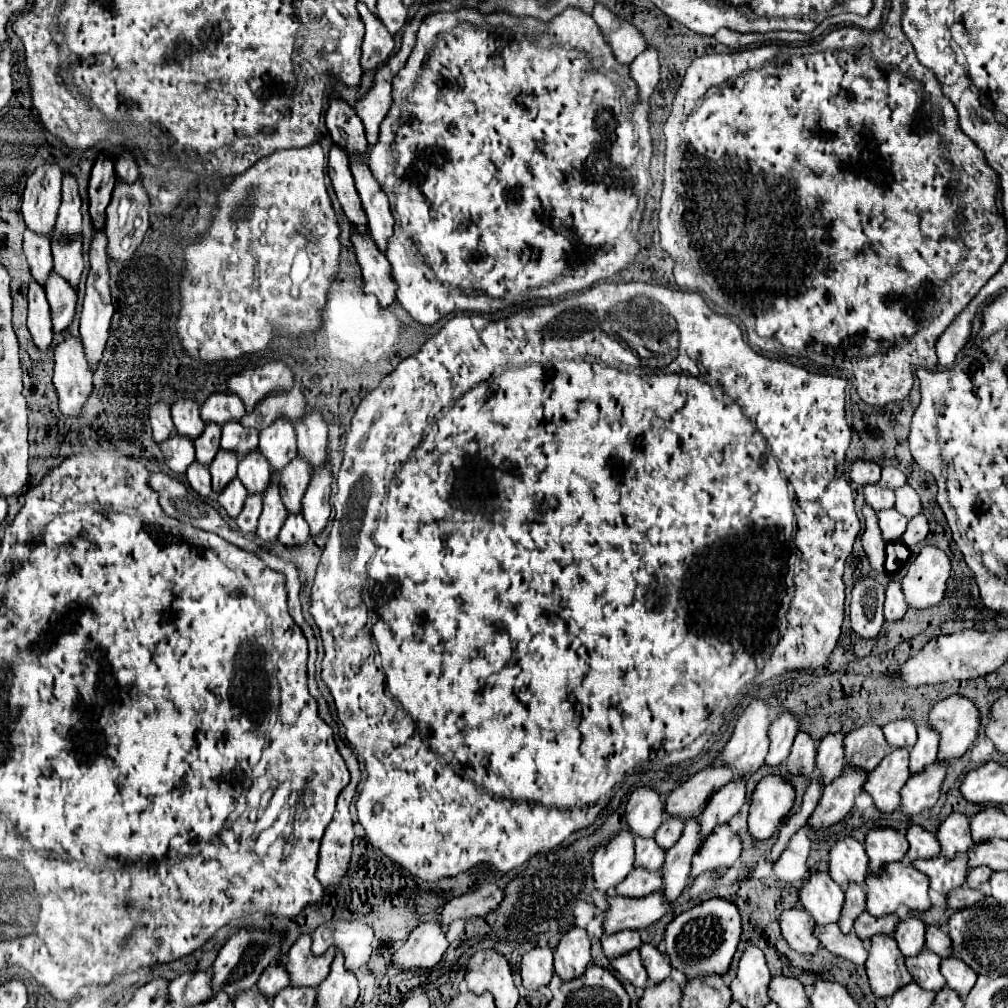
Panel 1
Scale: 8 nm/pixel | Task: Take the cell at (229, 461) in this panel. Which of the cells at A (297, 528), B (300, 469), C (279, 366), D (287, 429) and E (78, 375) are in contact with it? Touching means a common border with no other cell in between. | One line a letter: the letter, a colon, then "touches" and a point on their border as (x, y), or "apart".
A: apart
B: apart
C: apart
D: apart
E: apart

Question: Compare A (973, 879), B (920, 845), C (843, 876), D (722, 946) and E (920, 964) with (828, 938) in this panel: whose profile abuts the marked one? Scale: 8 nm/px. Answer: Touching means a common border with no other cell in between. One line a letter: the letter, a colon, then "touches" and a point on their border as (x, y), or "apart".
A: apart
B: apart
C: apart
D: apart
E: apart

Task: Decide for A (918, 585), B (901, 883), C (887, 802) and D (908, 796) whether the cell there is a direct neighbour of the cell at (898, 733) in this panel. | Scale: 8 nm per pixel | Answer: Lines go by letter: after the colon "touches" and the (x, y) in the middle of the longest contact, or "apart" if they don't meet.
A: apart
B: apart
C: touches (901, 747)
D: apart

